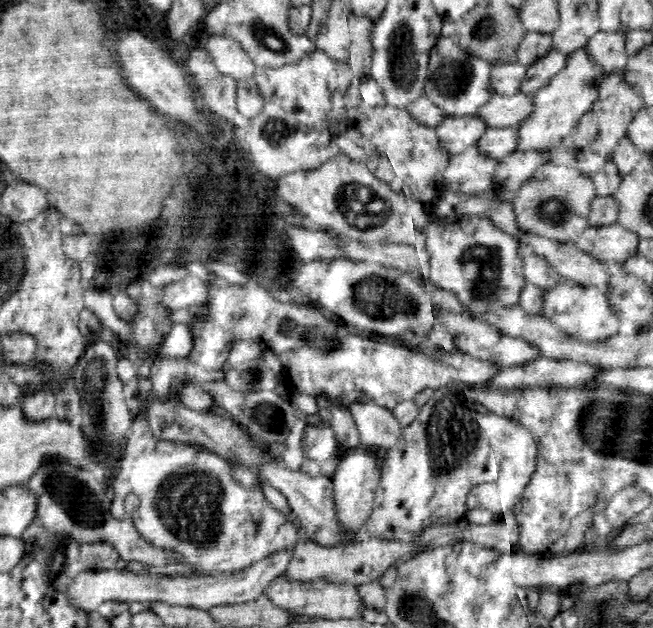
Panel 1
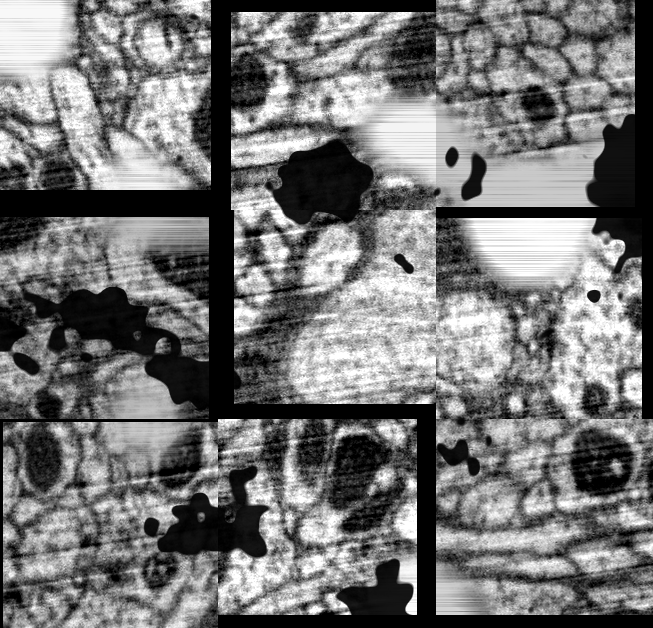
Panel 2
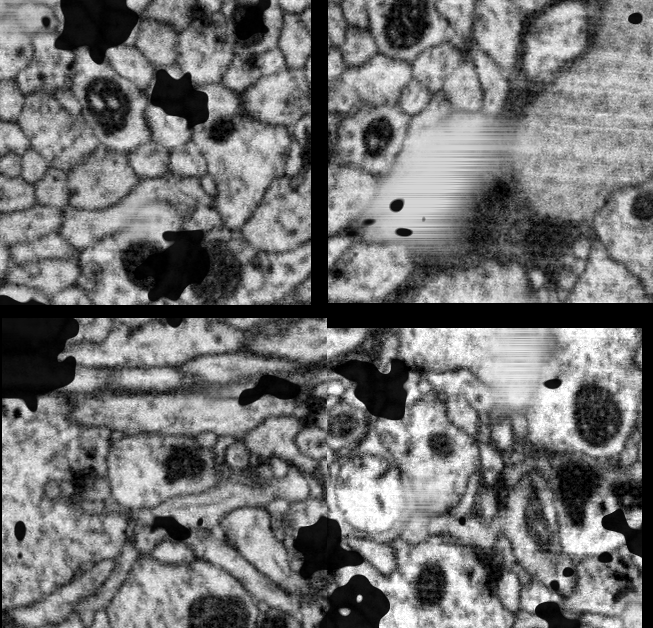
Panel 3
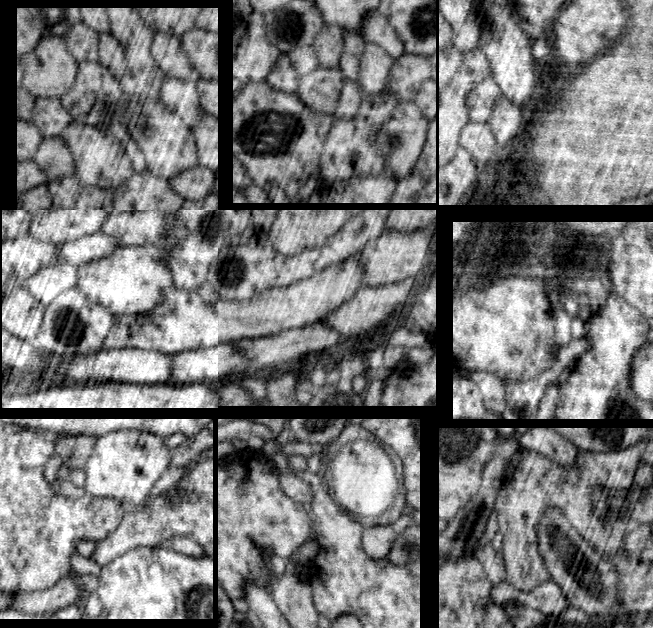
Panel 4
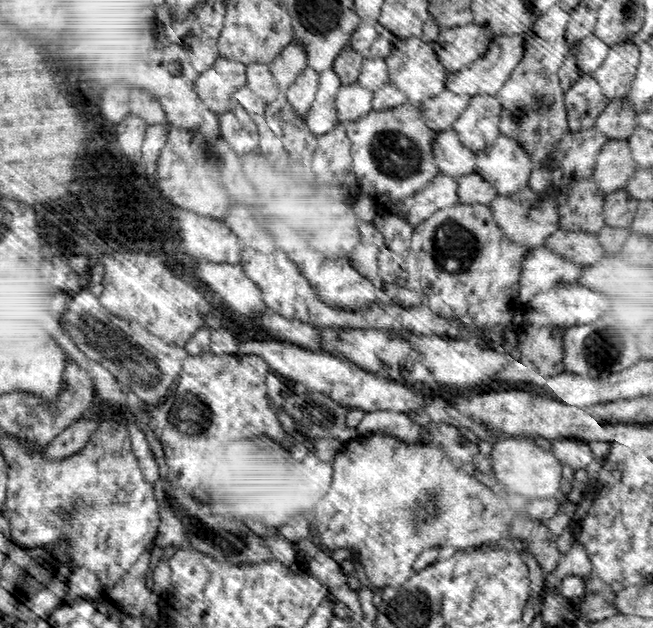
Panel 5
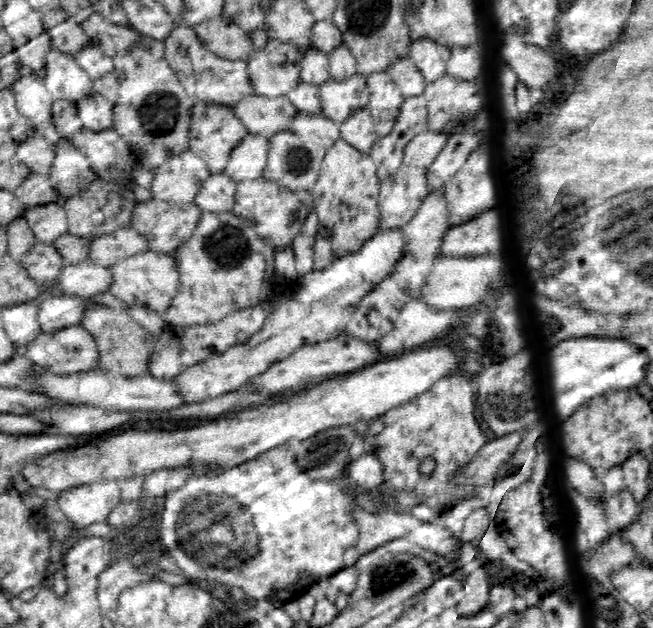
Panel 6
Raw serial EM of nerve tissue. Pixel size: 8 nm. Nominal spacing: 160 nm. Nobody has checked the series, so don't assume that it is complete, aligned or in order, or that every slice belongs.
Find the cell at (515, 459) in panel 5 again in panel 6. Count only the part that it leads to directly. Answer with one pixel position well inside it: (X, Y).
(88, 505)

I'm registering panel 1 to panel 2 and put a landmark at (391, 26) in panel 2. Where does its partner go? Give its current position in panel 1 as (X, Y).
(270, 208)

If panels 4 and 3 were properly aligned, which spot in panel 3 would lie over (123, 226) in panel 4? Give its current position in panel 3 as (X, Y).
(105, 228)

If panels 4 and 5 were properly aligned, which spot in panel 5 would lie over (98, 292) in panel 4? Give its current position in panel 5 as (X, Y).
(569, 314)

